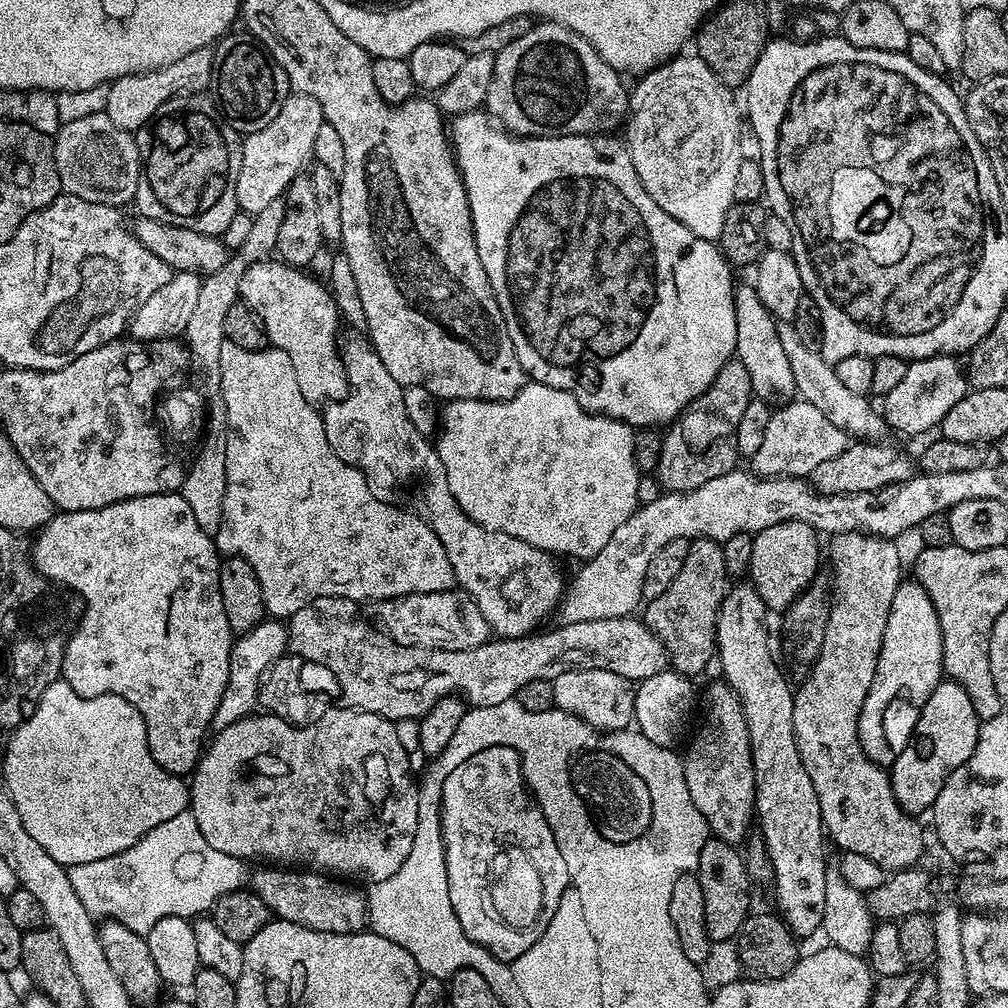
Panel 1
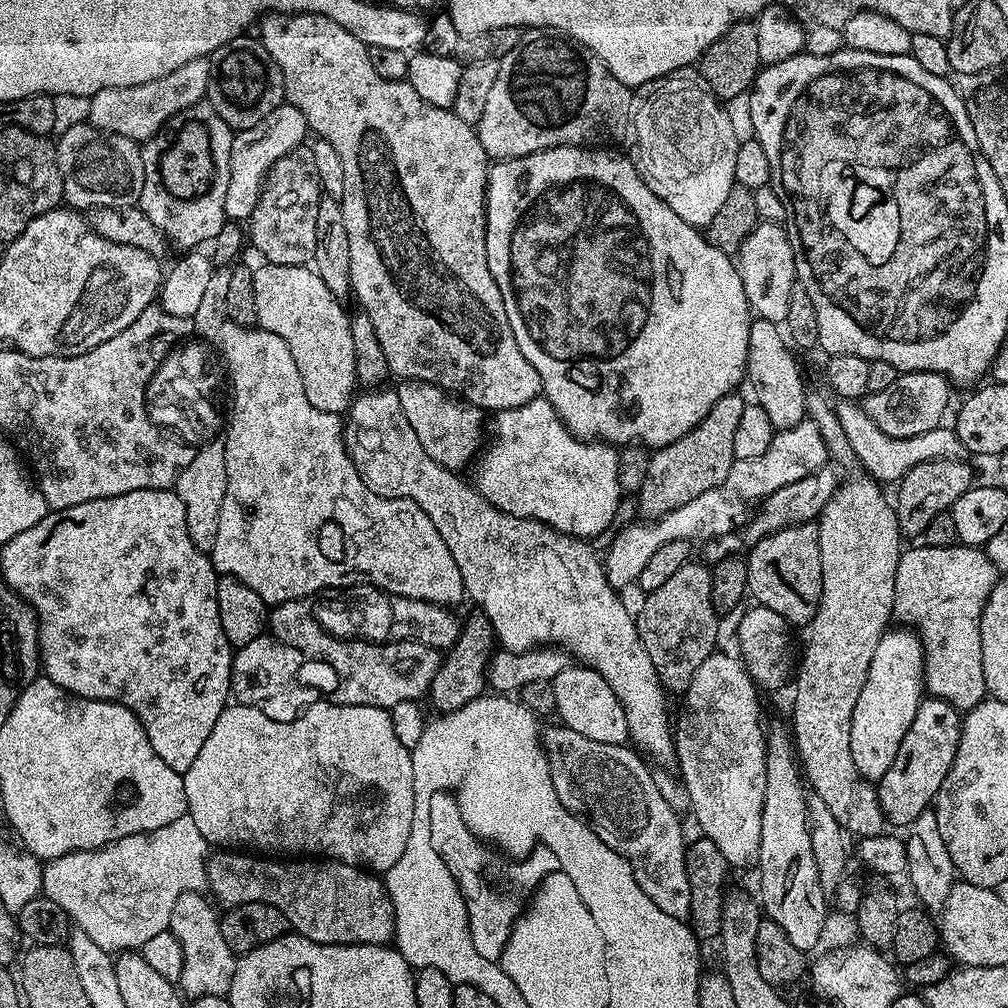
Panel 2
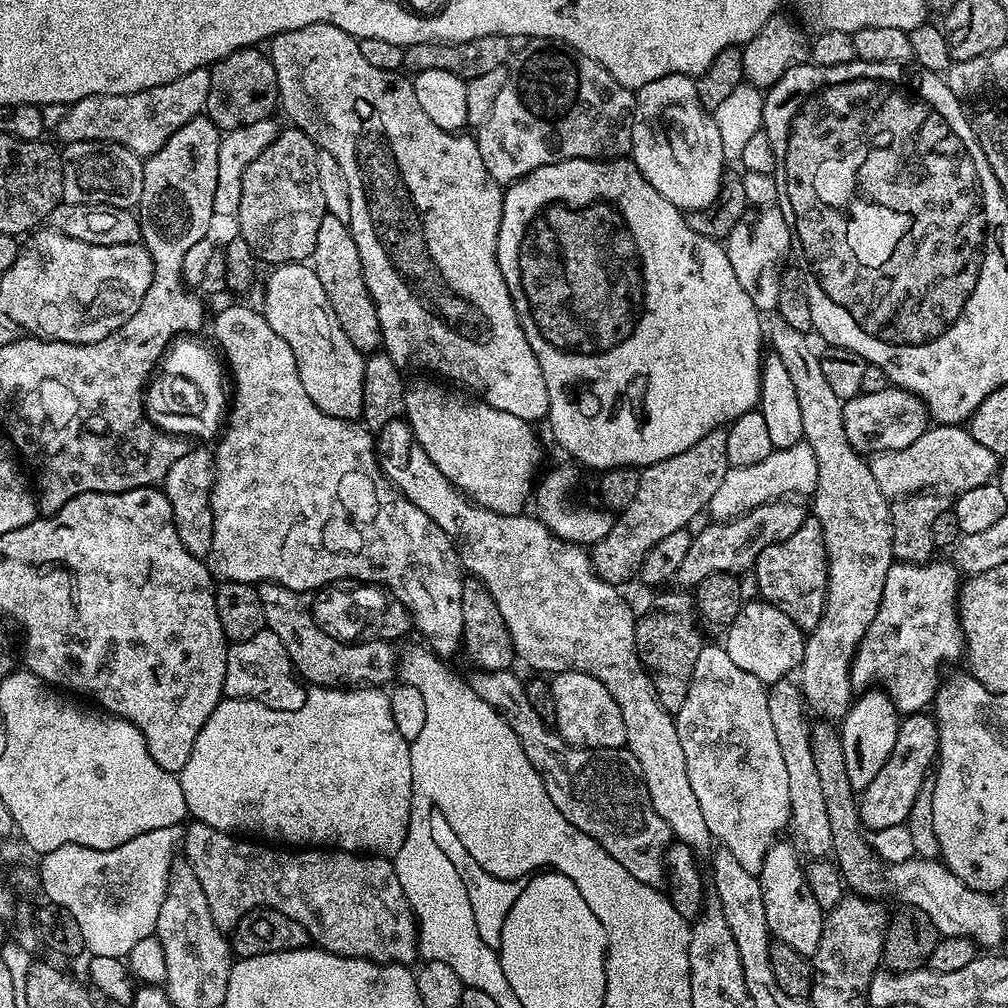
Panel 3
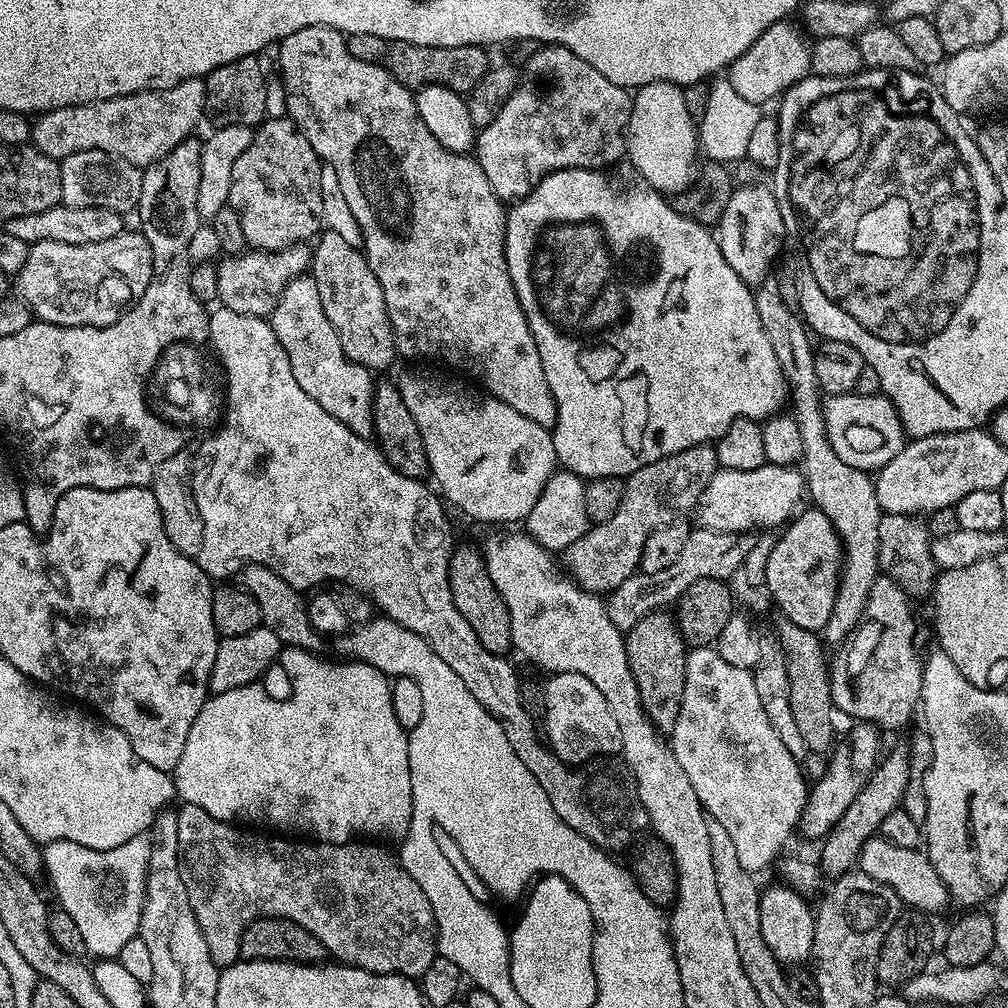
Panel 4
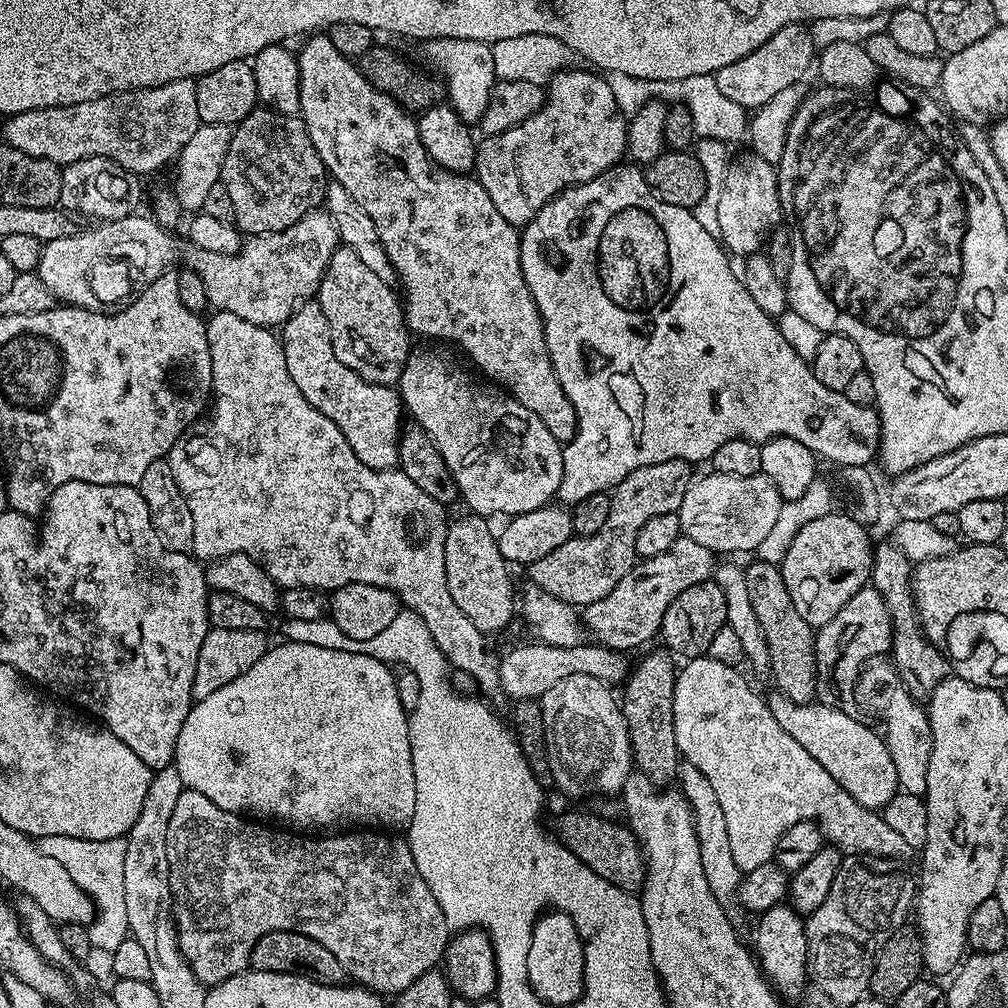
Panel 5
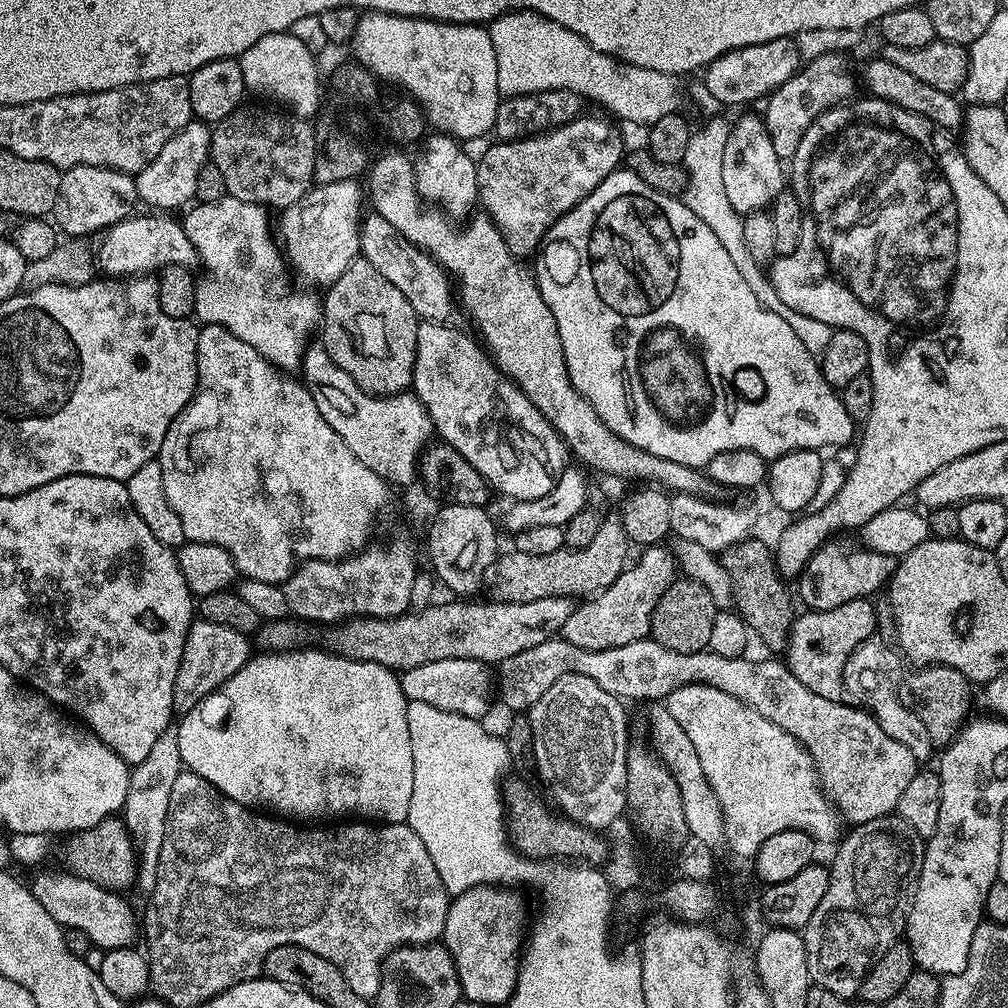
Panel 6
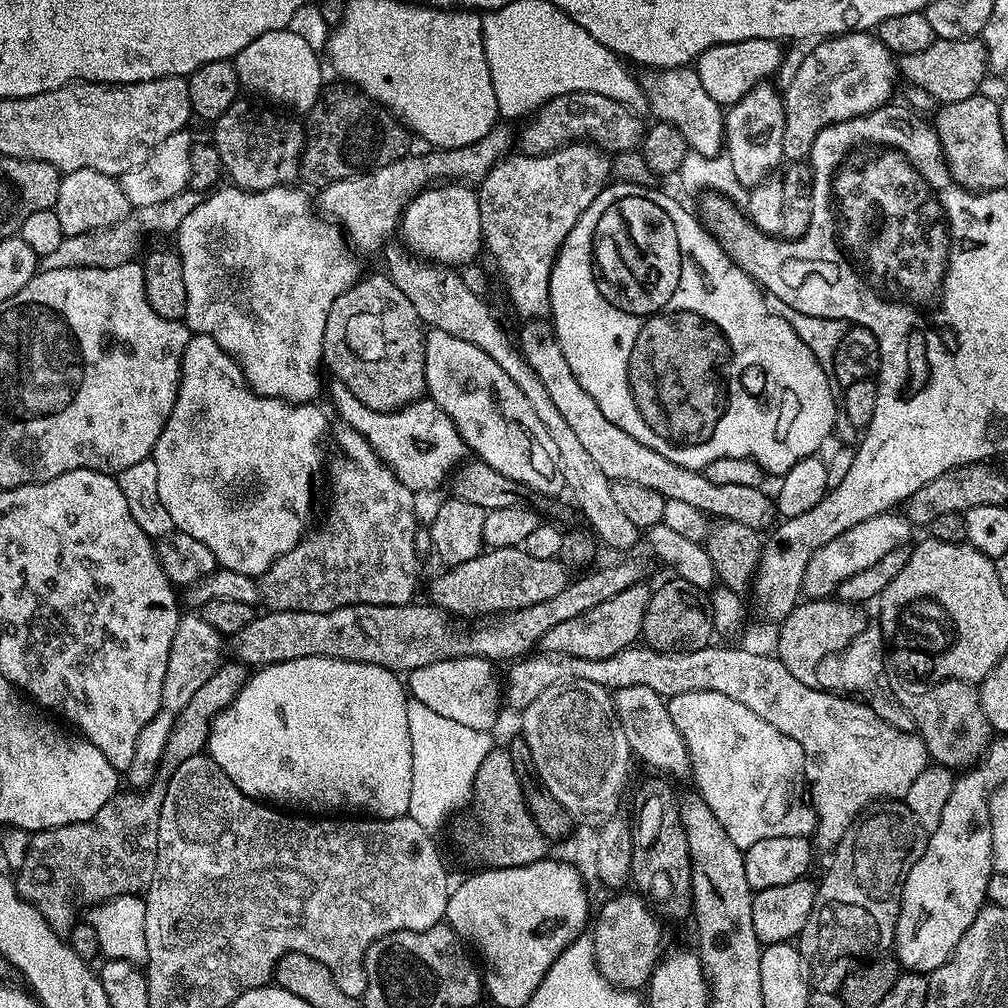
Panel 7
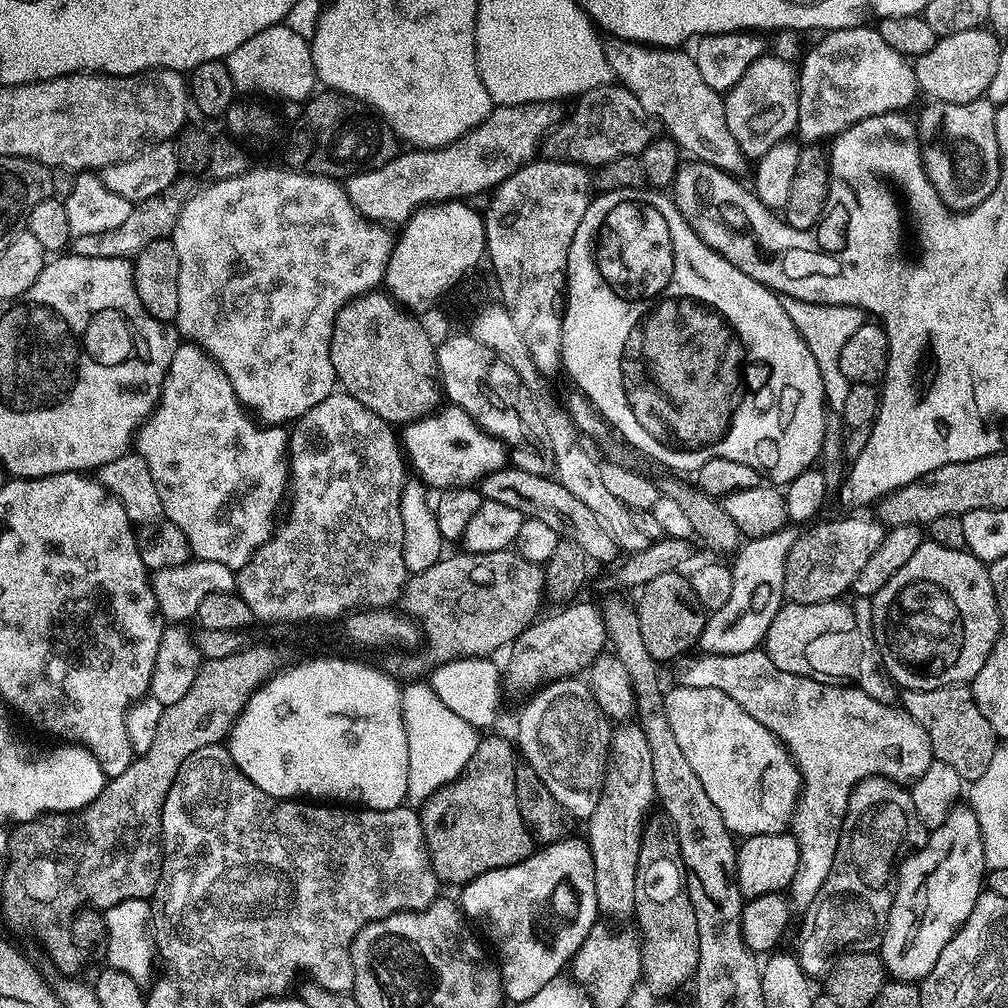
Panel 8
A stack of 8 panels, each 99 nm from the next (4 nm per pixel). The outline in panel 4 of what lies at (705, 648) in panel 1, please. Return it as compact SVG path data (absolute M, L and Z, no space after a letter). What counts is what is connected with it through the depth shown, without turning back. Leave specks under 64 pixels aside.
M668 610L646 614L646 618L642 618L642 622L625 635L624 645L634 682L638 682L642 706L650 722L662 734L671 734L682 710L682 694L686 690L686 658L690 651L689 645L684 643L675 615Z

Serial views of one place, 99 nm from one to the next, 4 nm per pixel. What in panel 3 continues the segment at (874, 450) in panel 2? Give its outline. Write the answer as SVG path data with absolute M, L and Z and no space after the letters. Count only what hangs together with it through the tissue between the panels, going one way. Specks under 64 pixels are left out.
M954 424L930 426L917 440L902 450L875 453L868 460L870 474L878 482L878 490L889 498L911 496L914 492L933 491L959 494L989 483L997 475L998 457L982 442L974 442L967 427Z

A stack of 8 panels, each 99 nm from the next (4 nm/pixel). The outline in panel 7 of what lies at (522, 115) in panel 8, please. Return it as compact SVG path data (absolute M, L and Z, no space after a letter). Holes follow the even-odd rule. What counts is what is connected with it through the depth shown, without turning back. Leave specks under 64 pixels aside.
M503 126L491 128L482 139L470 146L447 150L428 150L425 156L409 154L389 165L358 176L348 176L333 184L323 185L318 204L333 221L342 225L347 239L357 249L372 248L387 232L397 231L404 207L416 197L417 192L433 182L479 182L505 156L514 144L514 136ZM473 180L473 181L472 181ZM321 204L321 205L320 205ZM328 212L329 213L328 213ZM356 244L357 245L356 245ZM360 247L360 248L359 248Z

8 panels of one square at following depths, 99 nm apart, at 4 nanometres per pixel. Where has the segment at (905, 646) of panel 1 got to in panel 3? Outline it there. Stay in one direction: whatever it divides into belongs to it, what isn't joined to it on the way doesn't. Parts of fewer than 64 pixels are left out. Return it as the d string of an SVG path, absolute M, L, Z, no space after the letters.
M880 690L861 691L853 699L852 703L848 705L848 712L838 724L838 735L842 742L846 778L850 780L850 786L853 790L862 790L866 786L870 786L870 782L874 782L874 777L877 776L878 770L882 770L882 766L886 766L886 758L890 758L890 754L894 750L894 738L898 738L900 722L901 717L892 705L892 701Z

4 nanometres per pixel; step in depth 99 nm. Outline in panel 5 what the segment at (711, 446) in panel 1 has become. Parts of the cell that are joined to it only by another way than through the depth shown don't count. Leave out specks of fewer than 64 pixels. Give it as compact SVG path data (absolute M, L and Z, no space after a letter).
M663 460L650 466L642 466L622 478L622 482L611 493L610 518L606 518L602 530L589 536L573 535L572 539L562 542L562 546L558 546L558 550L553 550L546 558L538 558L538 562L527 565L526 572L532 579L529 581L546 594L573 606L593 604L598 602L598 598L606 598L606 594L610 594L610 590L614 590L614 586L618 586L618 582L637 563L636 538L641 526L652 516L679 511L684 491L694 476L688 468L691 467L686 460Z

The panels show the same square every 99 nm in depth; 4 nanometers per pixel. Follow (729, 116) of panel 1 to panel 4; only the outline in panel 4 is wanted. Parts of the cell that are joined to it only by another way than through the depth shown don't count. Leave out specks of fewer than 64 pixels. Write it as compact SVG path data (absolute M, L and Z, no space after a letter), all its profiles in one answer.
M663 80L635 89L628 123L626 160L636 167L635 175L639 179L661 194L685 192L697 179L696 151L699 153L701 148L698 124L687 109L681 85Z

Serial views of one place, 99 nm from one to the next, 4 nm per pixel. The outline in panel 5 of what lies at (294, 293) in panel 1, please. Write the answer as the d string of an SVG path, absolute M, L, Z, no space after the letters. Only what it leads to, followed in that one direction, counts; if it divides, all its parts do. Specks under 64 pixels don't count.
M309 302L297 308L292 317L282 325L282 343L286 354L286 370L290 370L290 378L294 378L294 386L302 390L302 398L310 402L310 406L326 414L342 430L346 442L350 442L350 450L358 454L358 458L375 472L387 472L397 467L399 446L402 437L400 428L400 412L402 401L395 387L386 384L368 384L350 366L342 366L334 354L334 346L330 342L330 326L326 322L326 314L320 311L319 303Z

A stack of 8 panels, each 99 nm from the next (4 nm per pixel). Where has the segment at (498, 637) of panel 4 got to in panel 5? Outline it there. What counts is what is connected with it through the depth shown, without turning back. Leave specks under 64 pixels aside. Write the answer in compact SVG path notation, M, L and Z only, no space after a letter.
M467 514L461 520L452 520L448 525L448 533L445 536L444 542L444 557L446 558L446 586L450 586L450 598L454 598L454 606L458 606L458 610L462 610L462 614L466 618L470 618L470 622L474 622L476 629L485 634L491 634L507 626L508 622L512 618L512 608L514 612L514 600L512 604L512 580L508 577L508 571L510 571L509 565L502 558L500 553L500 545L494 532L488 529L489 521L481 518L475 514Z

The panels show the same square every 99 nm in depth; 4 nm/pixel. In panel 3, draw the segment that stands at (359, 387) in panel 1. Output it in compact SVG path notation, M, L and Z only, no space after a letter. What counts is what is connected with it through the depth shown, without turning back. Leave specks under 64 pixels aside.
M407 419L392 420L378 432L375 441L380 469L388 481L452 539L456 553L460 555L461 565L475 579L480 580L486 590L490 590L494 602L498 602L498 610L506 621L506 630L510 630L513 653L519 659L521 656L530 667L537 668L540 671L537 673L585 672L598 678L598 682L610 690L610 698L614 698L614 702L618 702L618 710L622 710L626 747L634 754L634 758L638 758L638 766L642 766L642 778L646 782L646 790L650 790L650 802L654 802L654 810L658 810L679 843L690 846L697 854L703 854L704 851L707 853L714 841L706 826L706 818L702 818L698 797L690 787L690 778L686 774L686 754L682 754L682 742L678 742L676 722L673 713L666 711L658 702L652 679L648 677L644 663L636 652L636 616L620 597L621 589L615 584L608 584L592 571L589 553L581 545L559 540L535 515L498 514L472 503L444 477L434 462L430 462Z

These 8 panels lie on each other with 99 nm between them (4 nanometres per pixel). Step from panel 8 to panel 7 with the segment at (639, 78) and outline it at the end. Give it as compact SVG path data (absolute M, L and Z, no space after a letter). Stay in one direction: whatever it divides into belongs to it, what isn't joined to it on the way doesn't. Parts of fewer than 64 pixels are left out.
M685 66L683 68L661 68L659 70L653 71L653 75L649 78L648 84L646 80L646 95L648 97L648 108L650 112L653 112L655 119L657 121L664 121L666 123L672 124L674 127L677 127L681 131L682 137L685 138L689 149L694 152L698 152L702 155L708 156L719 156L721 155L722 149L724 148L724 117L726 115L725 109L718 102L714 102L714 98L710 98L710 94L706 94L706 90L702 87L702 82L698 78L695 67Z

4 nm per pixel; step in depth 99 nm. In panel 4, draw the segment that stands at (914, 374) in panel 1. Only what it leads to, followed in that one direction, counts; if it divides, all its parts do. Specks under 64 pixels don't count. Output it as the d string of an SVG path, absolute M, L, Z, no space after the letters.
M849 394L846 396L828 396L822 404L824 410L824 421L826 422L826 434L830 438L830 446L834 446L834 452L846 466L860 468L863 472L871 473L879 470L890 462L901 452L906 443L906 433L904 423L900 421L900 415L891 400L881 394L879 396L857 396Z

